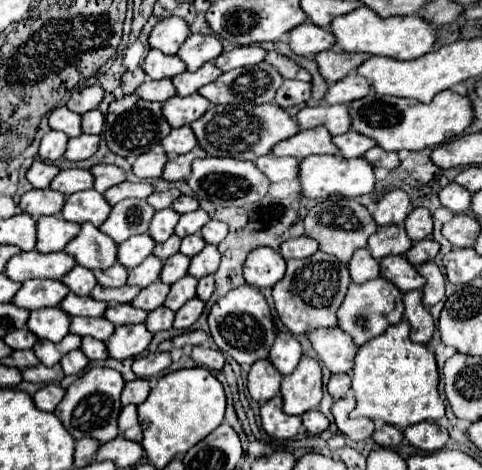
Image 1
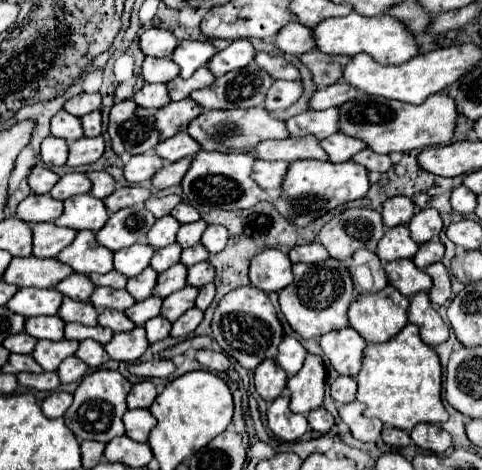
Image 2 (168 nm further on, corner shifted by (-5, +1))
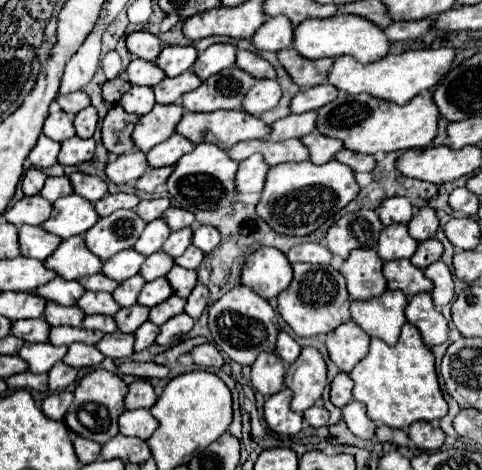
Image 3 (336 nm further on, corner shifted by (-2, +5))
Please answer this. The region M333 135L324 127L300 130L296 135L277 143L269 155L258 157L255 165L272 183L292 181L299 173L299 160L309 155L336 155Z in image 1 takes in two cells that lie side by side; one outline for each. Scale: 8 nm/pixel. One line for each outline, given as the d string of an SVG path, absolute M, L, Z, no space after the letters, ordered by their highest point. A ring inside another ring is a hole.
M324 127L300 130L296 135L277 143L270 151L275 157L304 159L309 155L336 155L338 148L333 143L333 135Z
M272 154L258 157L255 162L259 172L272 183L278 181L292 181L299 173L299 159L294 157L275 157Z

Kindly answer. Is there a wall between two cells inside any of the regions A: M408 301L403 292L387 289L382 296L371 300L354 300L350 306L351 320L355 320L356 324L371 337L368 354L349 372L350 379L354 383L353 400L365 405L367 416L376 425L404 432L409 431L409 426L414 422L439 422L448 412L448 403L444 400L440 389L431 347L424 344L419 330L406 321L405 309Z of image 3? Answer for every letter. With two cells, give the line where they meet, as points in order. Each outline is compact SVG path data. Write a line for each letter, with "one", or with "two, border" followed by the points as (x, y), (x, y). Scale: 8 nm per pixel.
A: two, border (406, 322), (401, 326), (399, 336), (394, 345), (385, 343), (379, 337), (371, 338)

